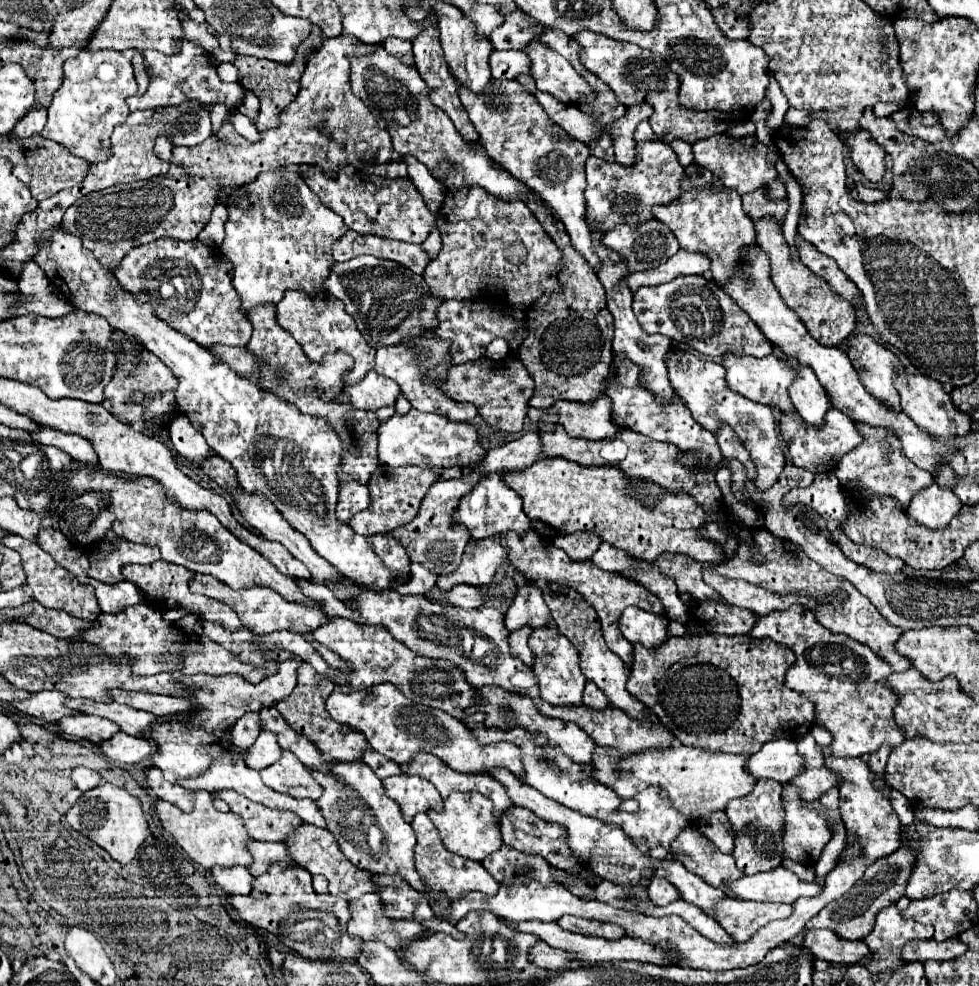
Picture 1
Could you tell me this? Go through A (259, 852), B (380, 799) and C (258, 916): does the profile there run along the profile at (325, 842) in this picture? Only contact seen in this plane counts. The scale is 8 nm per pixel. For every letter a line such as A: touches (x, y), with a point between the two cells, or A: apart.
A: touches (287, 853)
B: touches (343, 853)
C: touches (337, 896)

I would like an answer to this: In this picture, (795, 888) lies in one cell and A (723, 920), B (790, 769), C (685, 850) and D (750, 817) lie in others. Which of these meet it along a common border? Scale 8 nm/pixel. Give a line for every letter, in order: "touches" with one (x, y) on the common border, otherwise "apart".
A: touches (762, 901)
B: apart
C: touches (730, 881)
D: touches (763, 871)

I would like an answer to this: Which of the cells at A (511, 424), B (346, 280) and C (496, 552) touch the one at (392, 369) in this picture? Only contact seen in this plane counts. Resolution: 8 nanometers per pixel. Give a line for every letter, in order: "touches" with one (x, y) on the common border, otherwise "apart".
A: touches (453, 398)
B: touches (399, 345)
C: apart

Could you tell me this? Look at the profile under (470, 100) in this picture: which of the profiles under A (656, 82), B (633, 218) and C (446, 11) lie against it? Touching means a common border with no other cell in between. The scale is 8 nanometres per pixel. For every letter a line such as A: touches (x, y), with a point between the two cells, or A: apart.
A: apart
B: touches (584, 193)
C: touches (471, 89)

